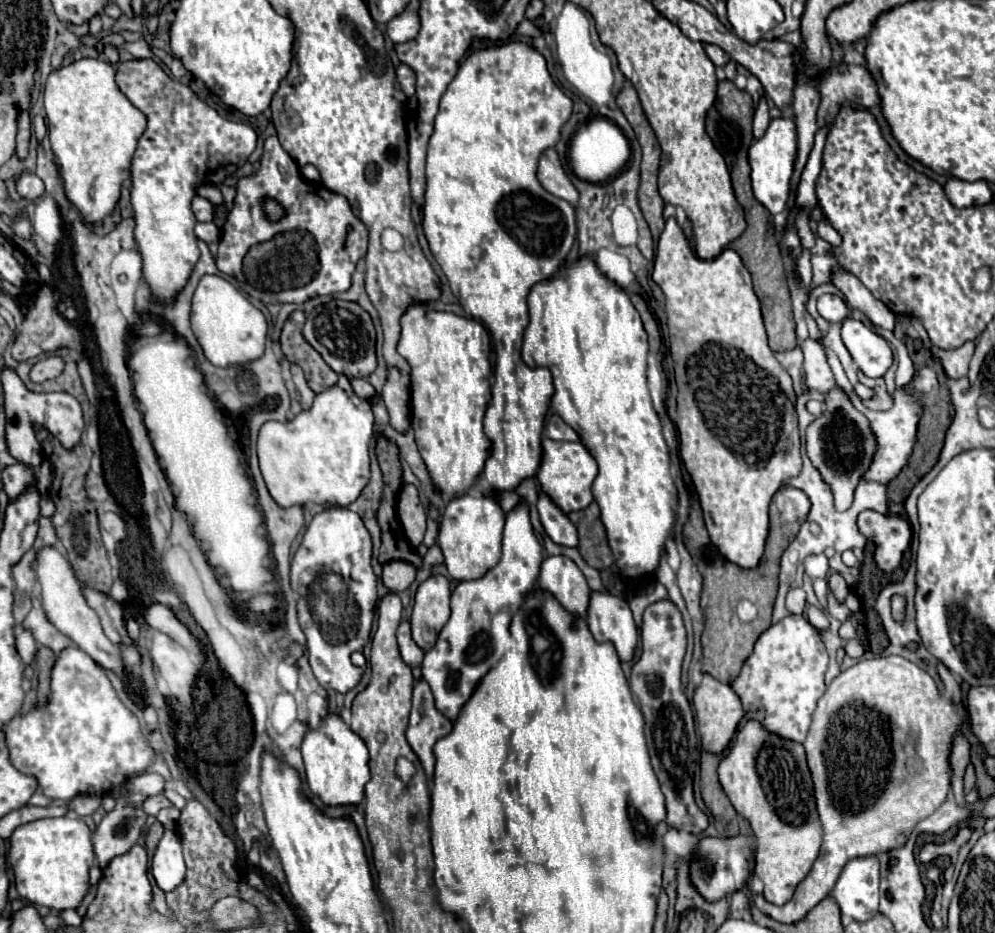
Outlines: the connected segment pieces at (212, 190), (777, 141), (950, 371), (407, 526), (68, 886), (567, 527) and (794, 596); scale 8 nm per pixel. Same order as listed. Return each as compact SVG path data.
M209 183L199 185L199 187L197 187L197 195L209 199L213 205L221 205L221 203L223 203L223 195L221 195L221 191L219 191L215 185L209 185Z
M785 117L773 119L769 129L765 131L765 135L749 147L753 193L755 193L755 199L771 211L771 215L783 213L785 207L787 207L787 199L789 199L789 191L791 191L791 175L793 175L795 153L797 153L797 137L793 133L793 121L785 119Z
M967 341L963 347L955 349L955 351L943 351L932 345L931 355L943 365L943 371L949 379L961 379L967 375L967 369L969 369L969 361L971 361L971 355L973 355L973 349L975 349L975 343Z
M405 483L401 487L399 501L397 501L397 515L411 545L419 547L423 541L423 533L425 533L425 511L419 501L419 493L415 485Z
M51 817L19 825L9 839L9 863L23 901L55 911L75 909L89 889L89 867L95 863L91 831L77 817Z
M545 493L539 495L537 511L539 511L539 521L545 529L545 535L555 545L577 547L577 529L575 529L575 525L567 519L567 515L559 507L555 507L555 503Z
M791 589L787 593L787 609L793 615L801 615L805 609L805 591L803 589Z

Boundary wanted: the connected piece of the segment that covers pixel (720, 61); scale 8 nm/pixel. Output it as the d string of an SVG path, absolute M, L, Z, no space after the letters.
M707 43L707 45L703 45L703 47L705 47L707 57L709 57L717 67L723 67L723 65L729 61L729 55L727 55L719 45L711 45L711 43Z

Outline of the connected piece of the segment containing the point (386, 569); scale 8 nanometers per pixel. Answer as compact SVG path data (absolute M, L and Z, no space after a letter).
M388 562L383 565L382 582L393 593L405 591L416 578L416 572L398 572L398 562Z

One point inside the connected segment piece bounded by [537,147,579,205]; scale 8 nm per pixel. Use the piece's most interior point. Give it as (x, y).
(550, 173)

